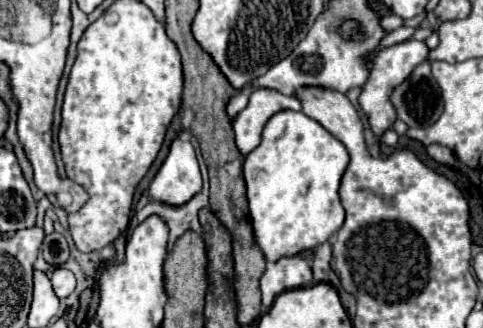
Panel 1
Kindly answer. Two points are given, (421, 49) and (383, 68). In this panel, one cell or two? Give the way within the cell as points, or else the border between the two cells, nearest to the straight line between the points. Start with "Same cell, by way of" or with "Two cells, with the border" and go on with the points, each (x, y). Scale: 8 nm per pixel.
Same cell, by way of (399, 52), (393, 71)

